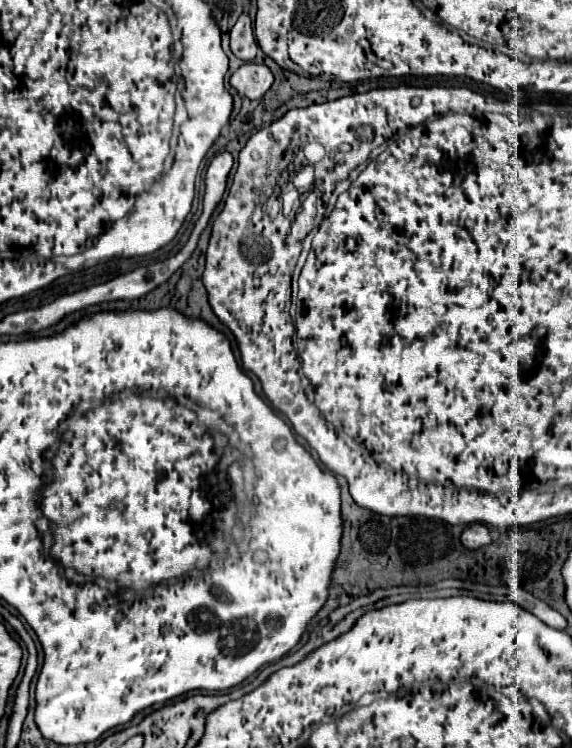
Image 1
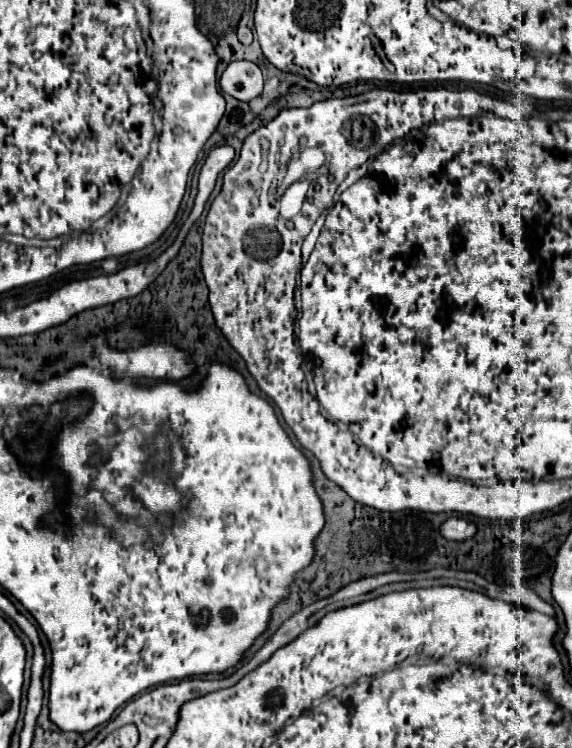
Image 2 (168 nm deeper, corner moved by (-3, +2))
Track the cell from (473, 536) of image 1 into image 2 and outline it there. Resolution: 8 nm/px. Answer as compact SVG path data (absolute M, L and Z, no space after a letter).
M452 516L440 524L440 534L446 540L468 540L476 534L476 526L460 516Z

